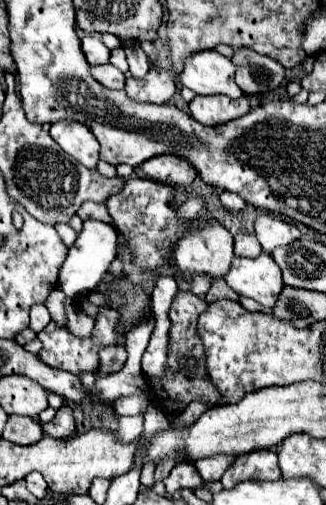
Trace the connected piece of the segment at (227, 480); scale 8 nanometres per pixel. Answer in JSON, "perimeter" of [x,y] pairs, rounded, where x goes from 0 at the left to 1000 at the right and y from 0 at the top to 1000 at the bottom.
{"perimeter":[[[798,891],[773,899],[730,903],[718,923],[687,935],[675,947],[687,966],[718,962],[730,950],[853,950],[859,927],[853,927],[853,903],[834,891]]]}

